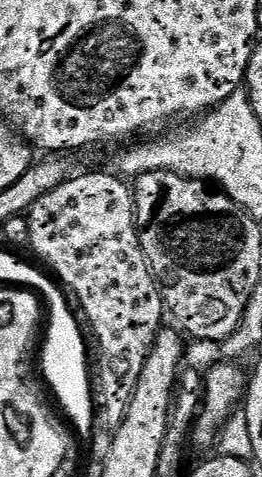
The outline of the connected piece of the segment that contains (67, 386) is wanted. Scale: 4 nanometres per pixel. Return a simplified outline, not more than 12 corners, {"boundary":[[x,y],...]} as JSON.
{"boundary":[[41,295],[51,320],[47,378],[80,434],[90,437],[95,398],[87,350],[68,295]]}

